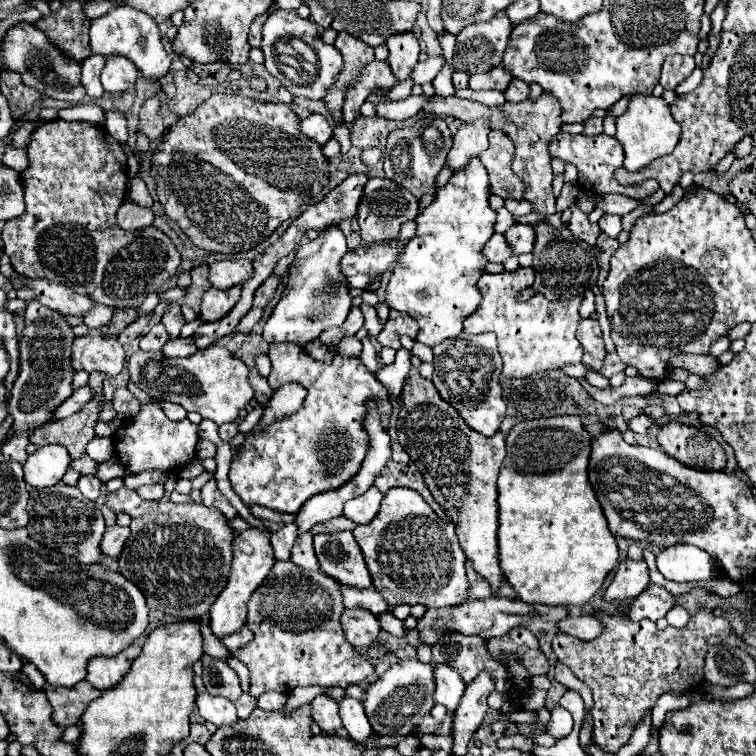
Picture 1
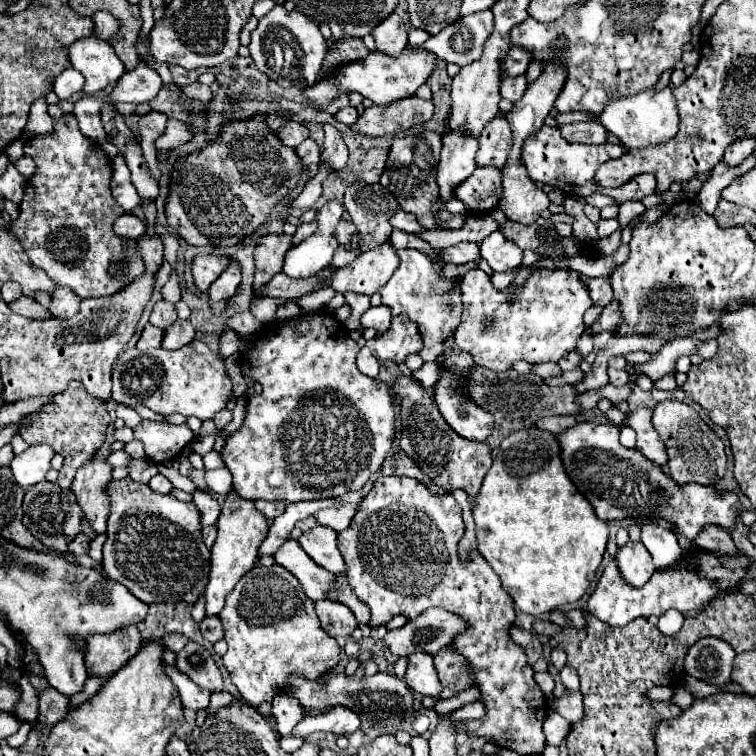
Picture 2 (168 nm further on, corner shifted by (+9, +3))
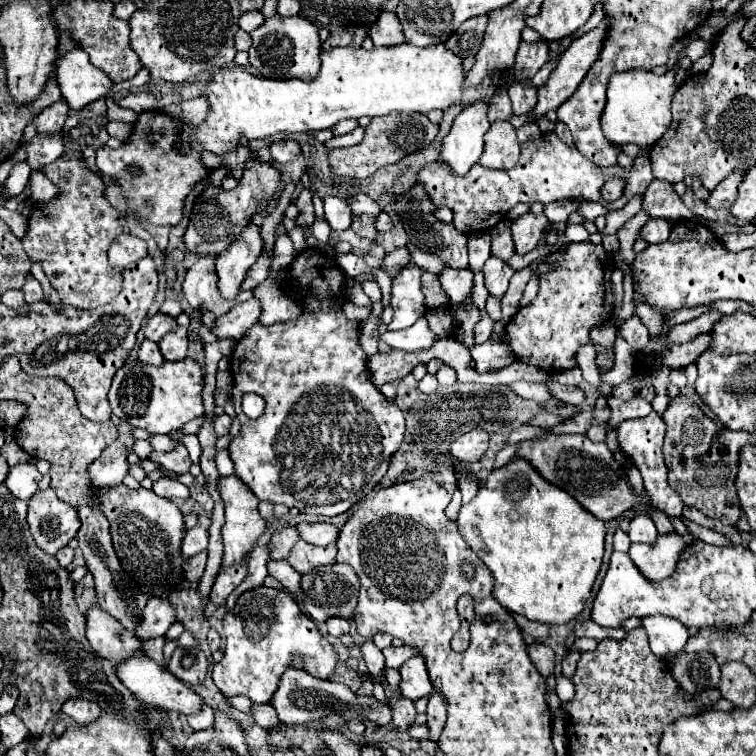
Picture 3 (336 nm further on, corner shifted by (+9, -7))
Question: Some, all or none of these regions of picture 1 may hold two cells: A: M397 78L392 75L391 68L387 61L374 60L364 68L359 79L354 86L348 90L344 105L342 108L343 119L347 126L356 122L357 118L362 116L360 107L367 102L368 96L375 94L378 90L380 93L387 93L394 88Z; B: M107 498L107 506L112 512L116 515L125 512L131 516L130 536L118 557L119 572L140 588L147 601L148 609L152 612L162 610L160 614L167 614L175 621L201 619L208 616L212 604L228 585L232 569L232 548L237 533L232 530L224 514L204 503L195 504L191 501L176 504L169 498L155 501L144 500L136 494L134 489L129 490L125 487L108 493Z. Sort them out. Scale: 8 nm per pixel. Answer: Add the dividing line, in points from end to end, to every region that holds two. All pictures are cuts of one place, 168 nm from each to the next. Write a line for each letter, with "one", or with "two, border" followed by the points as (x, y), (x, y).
A: one
B: one

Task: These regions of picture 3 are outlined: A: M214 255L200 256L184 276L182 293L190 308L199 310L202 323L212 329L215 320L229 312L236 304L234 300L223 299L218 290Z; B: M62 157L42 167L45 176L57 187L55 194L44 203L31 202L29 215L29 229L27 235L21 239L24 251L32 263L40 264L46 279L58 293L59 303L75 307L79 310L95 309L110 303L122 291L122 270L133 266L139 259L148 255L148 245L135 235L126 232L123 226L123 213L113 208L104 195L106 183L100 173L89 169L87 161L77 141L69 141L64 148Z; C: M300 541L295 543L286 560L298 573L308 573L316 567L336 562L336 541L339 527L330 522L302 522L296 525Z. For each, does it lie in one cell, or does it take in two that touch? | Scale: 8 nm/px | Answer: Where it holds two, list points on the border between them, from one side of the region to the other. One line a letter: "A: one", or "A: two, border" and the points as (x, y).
A: one
B: two, border (124, 231), (110, 243), (107, 249), (108, 262), (113, 267), (121, 270)
C: two, border (300, 540), (306, 540), (317, 545), (335, 544)

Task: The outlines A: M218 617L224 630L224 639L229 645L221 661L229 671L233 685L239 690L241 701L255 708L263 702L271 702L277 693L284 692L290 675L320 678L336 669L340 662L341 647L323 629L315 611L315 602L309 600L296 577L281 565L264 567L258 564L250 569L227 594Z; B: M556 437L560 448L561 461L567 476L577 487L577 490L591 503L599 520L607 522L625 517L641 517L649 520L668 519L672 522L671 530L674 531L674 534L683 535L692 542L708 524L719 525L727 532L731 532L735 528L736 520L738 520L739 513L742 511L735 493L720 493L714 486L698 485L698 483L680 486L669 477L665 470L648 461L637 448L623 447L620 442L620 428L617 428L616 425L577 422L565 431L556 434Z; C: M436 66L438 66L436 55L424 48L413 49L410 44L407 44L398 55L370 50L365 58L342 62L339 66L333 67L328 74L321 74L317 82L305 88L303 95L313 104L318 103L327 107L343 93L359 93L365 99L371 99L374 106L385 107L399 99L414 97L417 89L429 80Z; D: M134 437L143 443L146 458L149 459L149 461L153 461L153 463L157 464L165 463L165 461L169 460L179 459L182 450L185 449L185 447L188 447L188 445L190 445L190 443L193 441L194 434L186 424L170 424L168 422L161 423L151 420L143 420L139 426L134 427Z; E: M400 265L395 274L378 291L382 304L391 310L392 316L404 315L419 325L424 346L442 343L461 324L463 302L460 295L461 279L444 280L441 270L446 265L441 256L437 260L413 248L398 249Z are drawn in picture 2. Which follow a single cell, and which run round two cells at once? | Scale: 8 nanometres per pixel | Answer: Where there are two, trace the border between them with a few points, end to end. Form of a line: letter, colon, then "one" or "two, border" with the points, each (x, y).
A: one
B: one
C: one
D: one
E: one

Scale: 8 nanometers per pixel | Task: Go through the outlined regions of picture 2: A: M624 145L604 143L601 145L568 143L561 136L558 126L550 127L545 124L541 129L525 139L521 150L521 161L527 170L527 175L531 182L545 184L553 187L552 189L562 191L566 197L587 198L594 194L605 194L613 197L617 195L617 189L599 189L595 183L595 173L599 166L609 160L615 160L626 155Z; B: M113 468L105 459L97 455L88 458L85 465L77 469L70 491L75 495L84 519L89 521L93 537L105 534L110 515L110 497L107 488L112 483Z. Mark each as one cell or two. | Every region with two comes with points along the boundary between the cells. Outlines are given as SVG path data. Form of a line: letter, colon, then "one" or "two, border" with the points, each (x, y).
A: one
B: one

